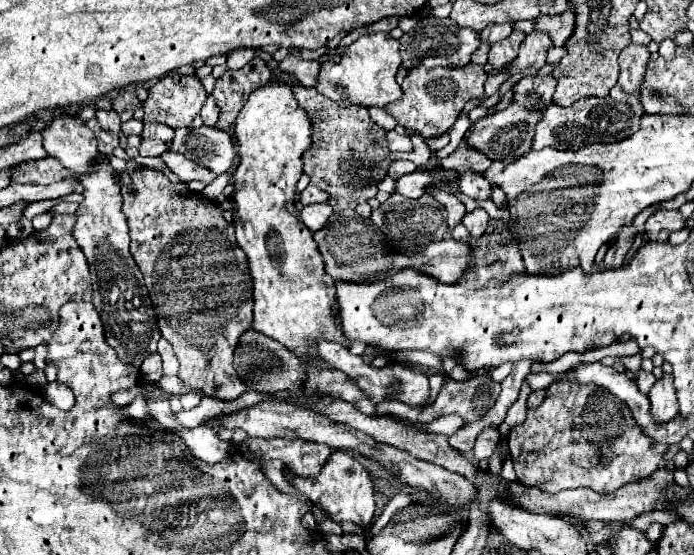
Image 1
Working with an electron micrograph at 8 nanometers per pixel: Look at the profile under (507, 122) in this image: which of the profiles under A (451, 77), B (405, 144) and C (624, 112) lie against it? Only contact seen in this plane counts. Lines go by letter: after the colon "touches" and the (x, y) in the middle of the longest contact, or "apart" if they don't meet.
A: apart
B: apart
C: touches (535, 128)

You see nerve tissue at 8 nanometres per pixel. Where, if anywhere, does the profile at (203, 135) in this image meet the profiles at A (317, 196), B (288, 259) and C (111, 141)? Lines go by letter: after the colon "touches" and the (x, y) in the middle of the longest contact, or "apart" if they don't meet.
A: apart
B: touches (237, 151)
C: apart

